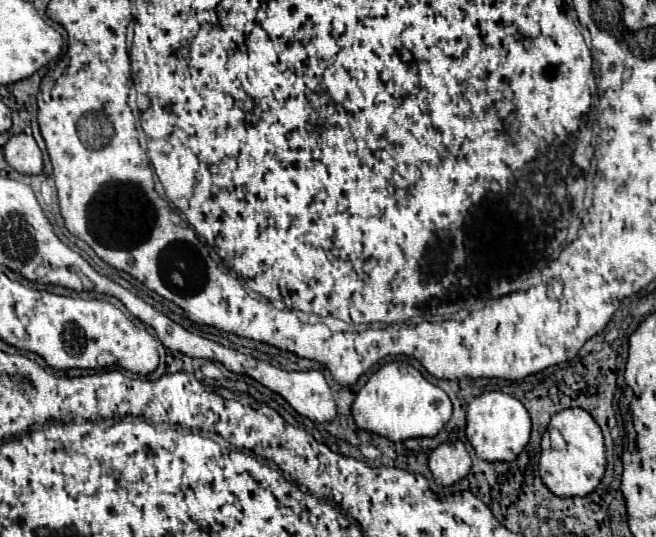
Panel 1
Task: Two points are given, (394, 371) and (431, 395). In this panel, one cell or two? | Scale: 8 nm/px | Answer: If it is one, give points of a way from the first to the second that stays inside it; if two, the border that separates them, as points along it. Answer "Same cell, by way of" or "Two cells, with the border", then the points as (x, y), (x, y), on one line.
Same cell, by way of (404, 390)

